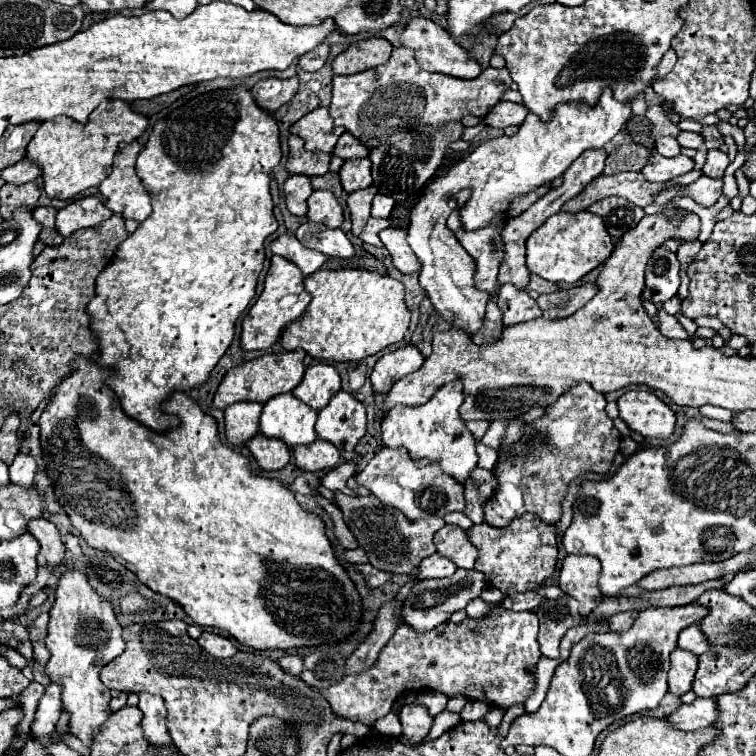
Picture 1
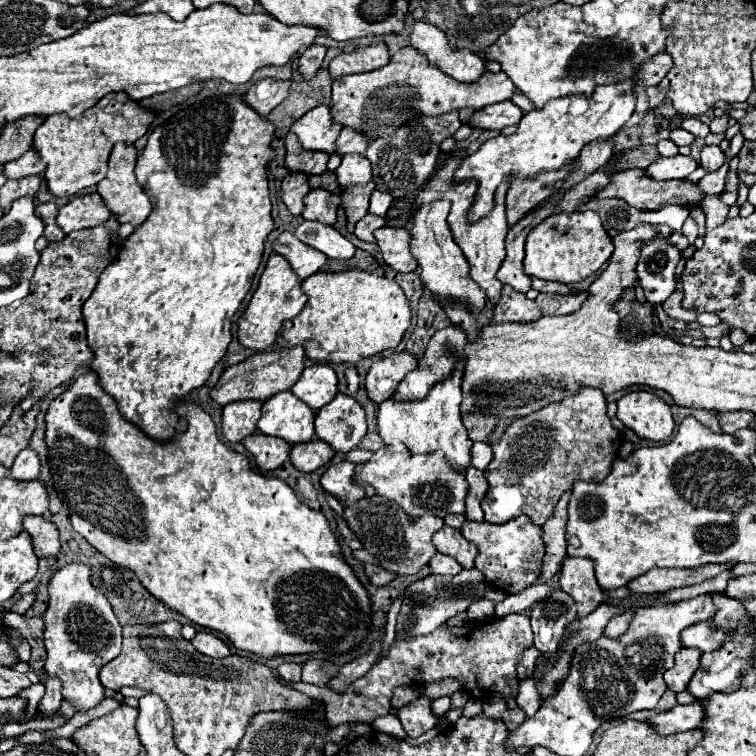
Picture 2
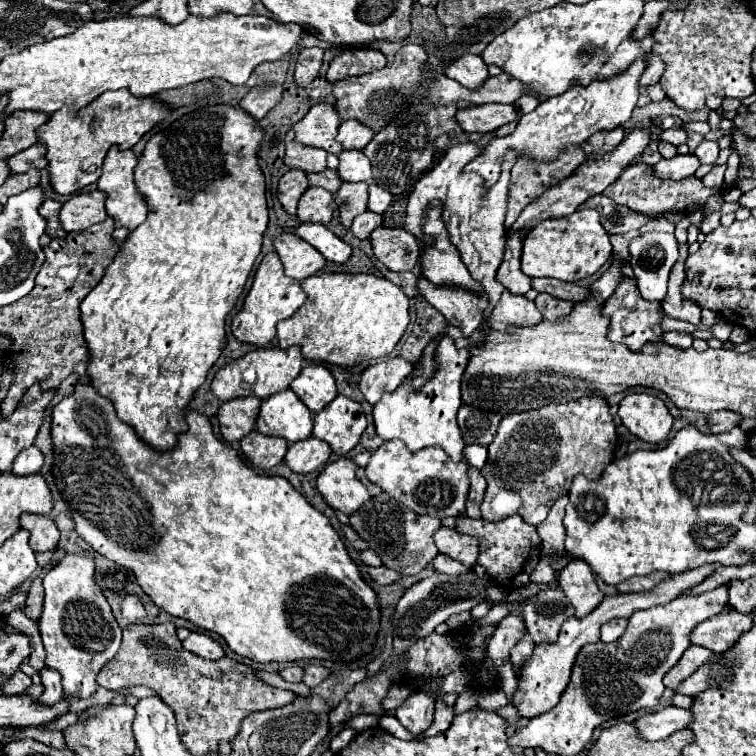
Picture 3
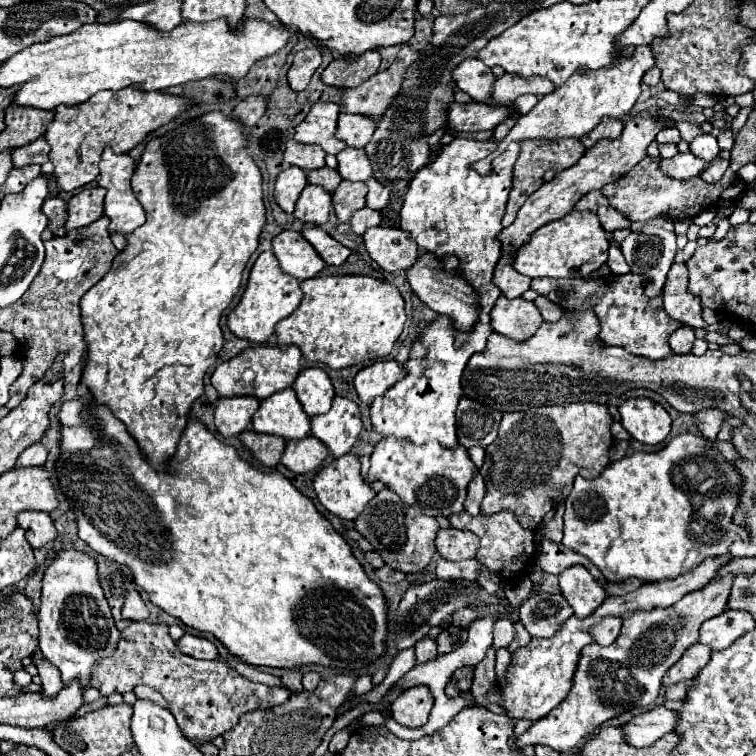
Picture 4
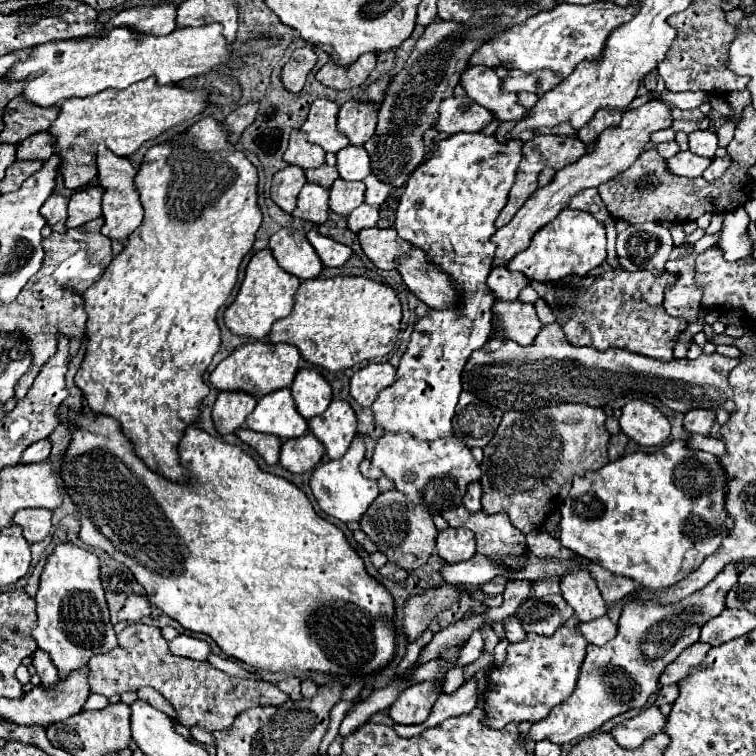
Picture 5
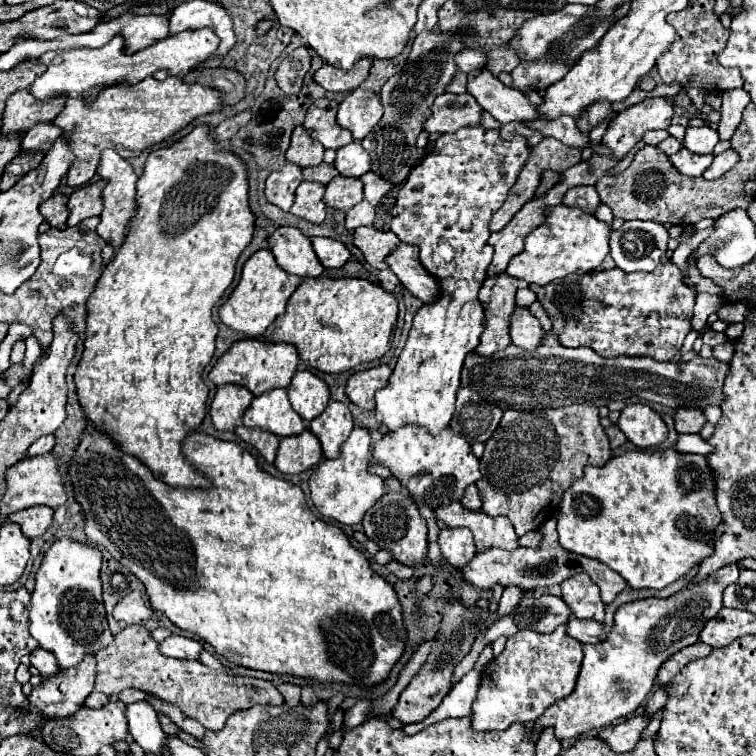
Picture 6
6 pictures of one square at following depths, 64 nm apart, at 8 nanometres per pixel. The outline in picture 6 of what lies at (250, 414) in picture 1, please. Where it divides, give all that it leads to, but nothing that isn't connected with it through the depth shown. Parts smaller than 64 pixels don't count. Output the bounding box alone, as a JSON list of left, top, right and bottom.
[210,384,252,430]

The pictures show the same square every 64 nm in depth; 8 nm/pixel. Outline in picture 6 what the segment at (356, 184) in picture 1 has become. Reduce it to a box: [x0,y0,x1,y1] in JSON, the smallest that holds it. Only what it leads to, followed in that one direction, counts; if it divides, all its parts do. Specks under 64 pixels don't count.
[334,142,370,178]

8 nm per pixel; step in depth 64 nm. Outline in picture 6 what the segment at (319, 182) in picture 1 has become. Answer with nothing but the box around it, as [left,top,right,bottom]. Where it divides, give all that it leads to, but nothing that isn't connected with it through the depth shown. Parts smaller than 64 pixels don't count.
[302,164,338,184]

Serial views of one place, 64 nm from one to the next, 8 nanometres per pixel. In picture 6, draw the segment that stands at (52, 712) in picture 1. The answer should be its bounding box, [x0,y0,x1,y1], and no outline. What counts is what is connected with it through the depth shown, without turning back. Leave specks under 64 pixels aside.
[30,648,60,678]

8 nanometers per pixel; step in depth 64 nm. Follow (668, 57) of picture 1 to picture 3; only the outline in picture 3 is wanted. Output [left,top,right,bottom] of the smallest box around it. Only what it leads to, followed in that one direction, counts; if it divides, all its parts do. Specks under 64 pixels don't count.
[640,52,664,86]

